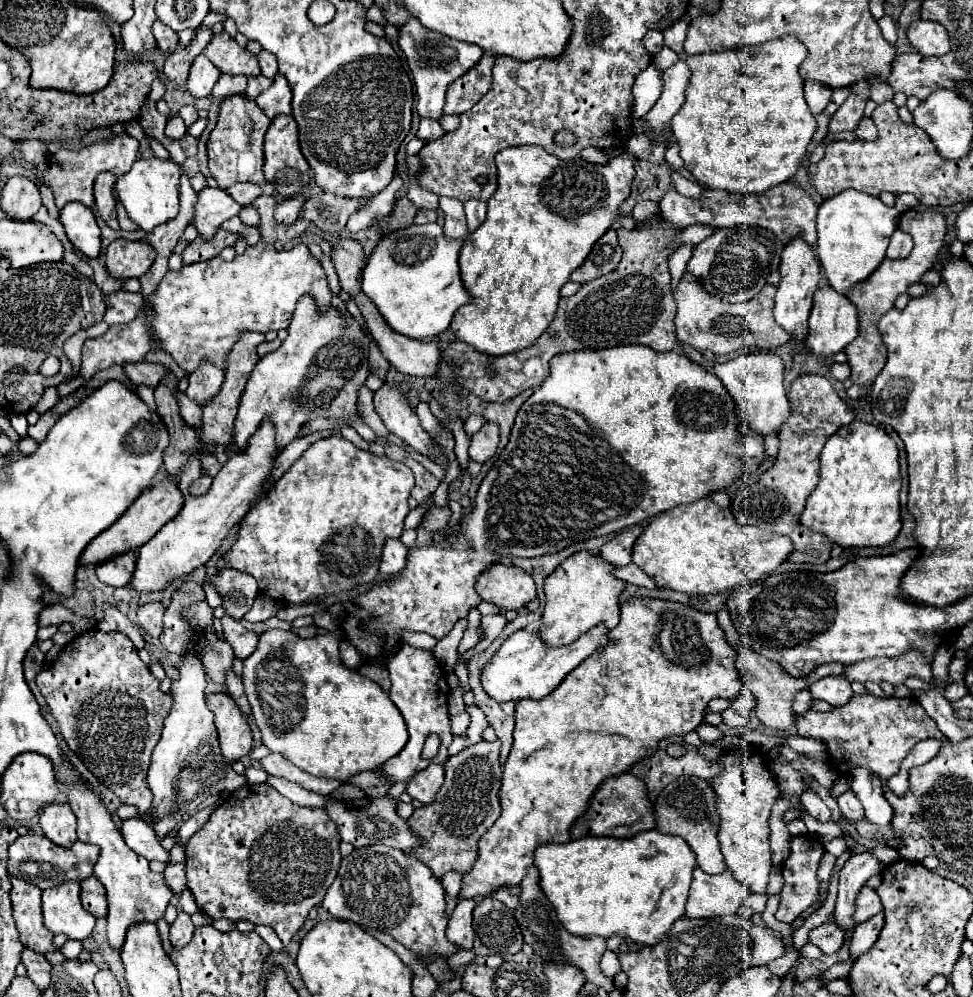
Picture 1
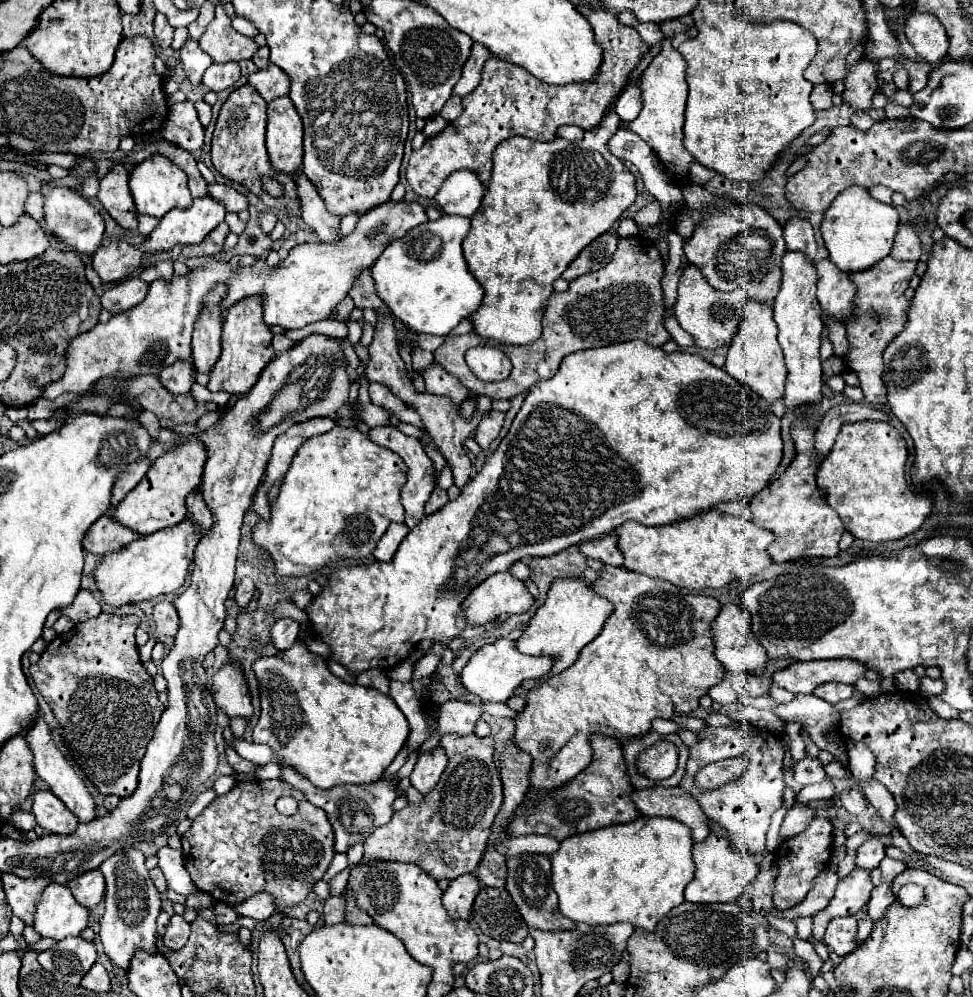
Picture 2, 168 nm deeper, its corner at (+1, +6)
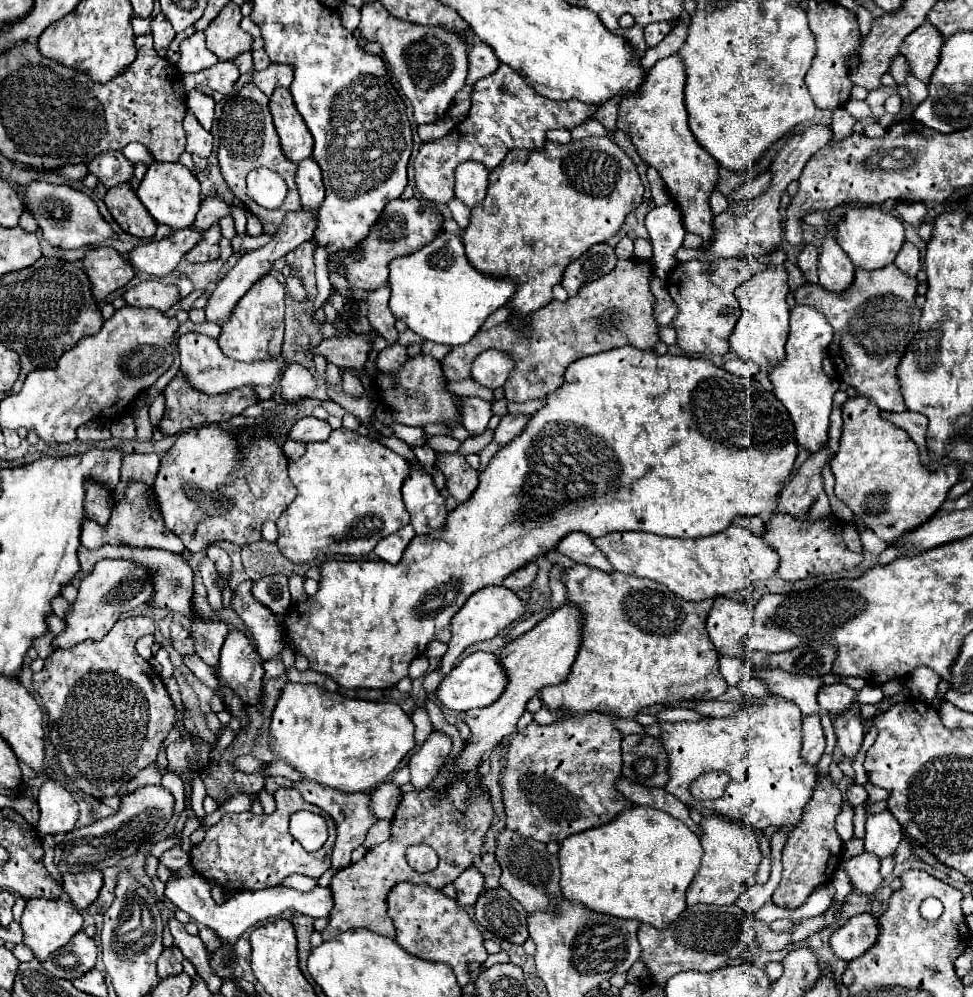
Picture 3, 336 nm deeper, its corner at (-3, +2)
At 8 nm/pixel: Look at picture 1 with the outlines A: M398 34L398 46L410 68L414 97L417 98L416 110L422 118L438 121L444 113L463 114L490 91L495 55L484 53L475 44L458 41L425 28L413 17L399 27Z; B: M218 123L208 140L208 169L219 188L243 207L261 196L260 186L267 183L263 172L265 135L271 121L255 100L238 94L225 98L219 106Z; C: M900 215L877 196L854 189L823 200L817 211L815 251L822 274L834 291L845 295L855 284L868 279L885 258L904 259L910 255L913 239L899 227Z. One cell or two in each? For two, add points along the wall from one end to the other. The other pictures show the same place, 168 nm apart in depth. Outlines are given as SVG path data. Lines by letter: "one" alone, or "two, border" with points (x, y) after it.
A: two, border (484, 53), (468, 71), (458, 77), (447, 88), (442, 108), (445, 112)
B: two, border (259, 186), (251, 182), (236, 182), (225, 189)
C: two, border (899, 227), (889, 237), (885, 251), (886, 257)

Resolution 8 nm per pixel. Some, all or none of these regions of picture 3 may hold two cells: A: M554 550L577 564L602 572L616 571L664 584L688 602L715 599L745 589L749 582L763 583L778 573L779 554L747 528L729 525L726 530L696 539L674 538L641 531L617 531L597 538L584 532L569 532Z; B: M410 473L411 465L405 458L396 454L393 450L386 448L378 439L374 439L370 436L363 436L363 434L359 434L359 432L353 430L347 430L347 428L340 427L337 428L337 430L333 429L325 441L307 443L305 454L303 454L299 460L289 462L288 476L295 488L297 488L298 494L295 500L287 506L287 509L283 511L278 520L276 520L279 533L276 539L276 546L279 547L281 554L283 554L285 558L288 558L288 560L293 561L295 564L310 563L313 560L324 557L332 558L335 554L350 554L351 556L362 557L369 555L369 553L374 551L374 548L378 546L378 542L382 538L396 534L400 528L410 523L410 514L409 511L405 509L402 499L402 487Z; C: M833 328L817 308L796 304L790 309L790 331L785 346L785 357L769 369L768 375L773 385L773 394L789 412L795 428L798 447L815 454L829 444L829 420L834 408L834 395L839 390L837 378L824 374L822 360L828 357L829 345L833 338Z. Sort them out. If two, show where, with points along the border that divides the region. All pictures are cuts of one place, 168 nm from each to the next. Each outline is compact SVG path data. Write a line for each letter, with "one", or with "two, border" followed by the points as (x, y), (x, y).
A: two, border (592, 538), (592, 543), (614, 570)
B: one
C: one

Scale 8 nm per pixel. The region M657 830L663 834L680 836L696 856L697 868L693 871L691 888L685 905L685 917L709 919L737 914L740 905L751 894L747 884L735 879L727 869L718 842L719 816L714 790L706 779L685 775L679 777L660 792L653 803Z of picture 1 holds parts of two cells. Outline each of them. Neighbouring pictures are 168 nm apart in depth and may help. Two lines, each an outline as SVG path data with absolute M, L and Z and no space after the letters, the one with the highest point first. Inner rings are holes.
M690 775L679 777L660 792L653 809L657 830L684 839L694 851L697 867L707 874L720 874L727 869L717 837L719 816L715 794L706 779Z
M697 867L685 905L685 917L709 919L737 914L740 905L751 894L747 884L735 879L729 869L720 874L707 874Z

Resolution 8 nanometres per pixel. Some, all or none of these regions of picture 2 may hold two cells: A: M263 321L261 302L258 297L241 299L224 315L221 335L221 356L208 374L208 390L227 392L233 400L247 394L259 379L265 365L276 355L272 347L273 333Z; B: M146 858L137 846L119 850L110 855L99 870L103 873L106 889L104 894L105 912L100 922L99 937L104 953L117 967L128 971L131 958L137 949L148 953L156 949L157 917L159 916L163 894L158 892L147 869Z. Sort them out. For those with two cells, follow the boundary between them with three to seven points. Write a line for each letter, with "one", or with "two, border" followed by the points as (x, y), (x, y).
A: one
B: one

